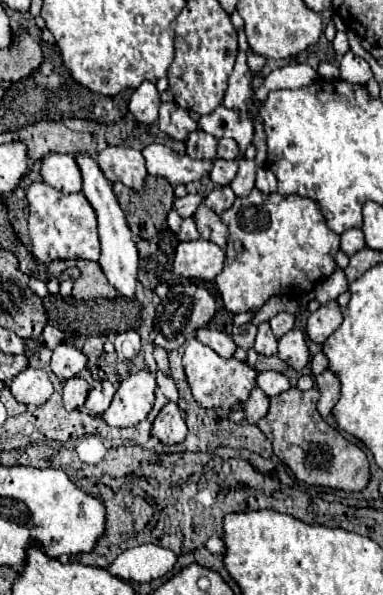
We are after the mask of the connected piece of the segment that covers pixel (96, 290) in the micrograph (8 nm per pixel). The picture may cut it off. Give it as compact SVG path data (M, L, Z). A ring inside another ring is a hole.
M58 260L54 261L53 265L55 265L53 269L48 269L53 275L59 275L73 266L80 269L80 277L74 281L74 289L72 289L72 295L76 299L96 299L96 297L112 299L112 297L116 297L116 289L112 289L112 285L108 285L108 279L104 277L104 271L100 269L98 261Z

